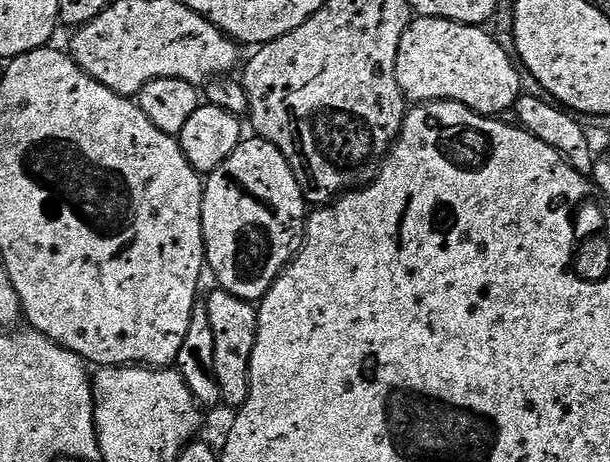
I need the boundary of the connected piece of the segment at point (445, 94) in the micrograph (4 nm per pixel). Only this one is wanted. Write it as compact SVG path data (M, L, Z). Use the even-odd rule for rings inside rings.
M420 16L409 24L402 42L398 46L396 73L398 86L405 98L412 102L429 100L453 100L480 116L503 117L515 109L516 101L522 95L520 89L521 69L517 61L483 27L474 24L459 24L453 20L443 20L437 16Z

